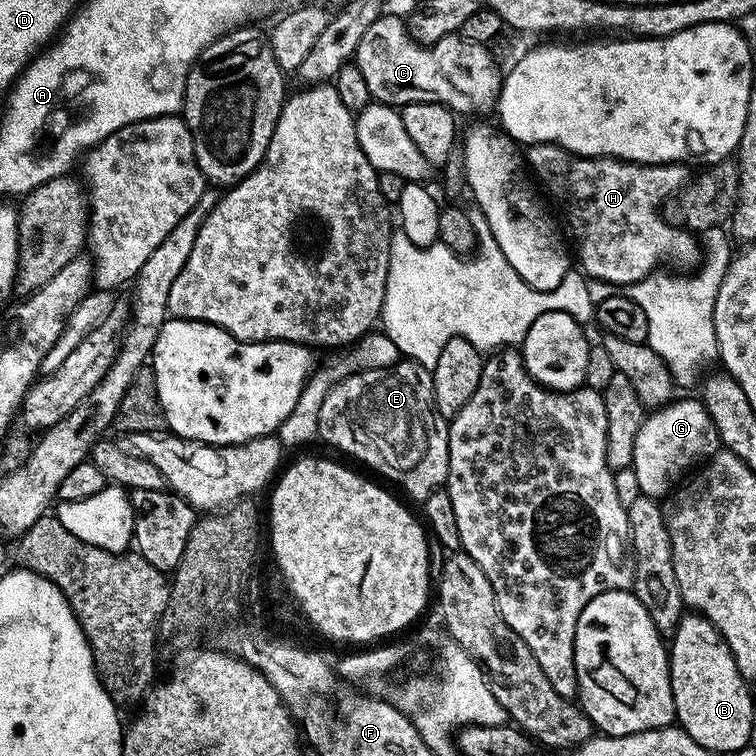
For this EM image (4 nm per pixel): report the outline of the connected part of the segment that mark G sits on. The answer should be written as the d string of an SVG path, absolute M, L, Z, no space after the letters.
M676 398L662 408L649 411L638 430L638 438L634 438L631 468L634 474L638 474L640 495L667 497L685 479L684 471L695 460L703 461L715 456L720 447L716 427L703 400Z

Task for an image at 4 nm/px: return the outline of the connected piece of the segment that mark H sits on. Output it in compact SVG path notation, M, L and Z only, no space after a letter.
M554 142L534 144L527 150L526 164L531 175L537 181L540 179L545 190L564 207L564 216L576 239L574 256L580 259L579 267L584 276L613 286L627 286L652 275L661 266L667 265L664 264L667 260L677 264L680 270L692 270L701 263L701 241L688 229L669 224L662 215L666 201L679 192L689 179L690 172L684 169L687 167L683 163L631 164L629 160L616 160L613 156L577 156Z

